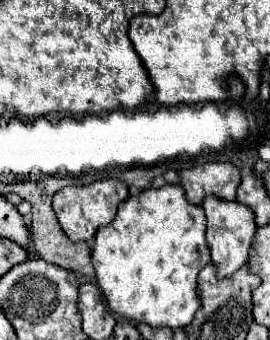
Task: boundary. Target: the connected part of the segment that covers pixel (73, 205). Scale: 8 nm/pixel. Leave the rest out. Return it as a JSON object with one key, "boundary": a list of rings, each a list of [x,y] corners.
{"boundary":[[[103,179],[87,185],[87,187],[65,187],[61,191],[57,191],[53,195],[53,211],[65,231],[65,235],[71,241],[85,241],[85,243],[93,243],[95,233],[99,227],[109,225],[115,219],[117,207],[121,203],[118,195],[118,189],[123,185],[123,182],[116,179]]]}

